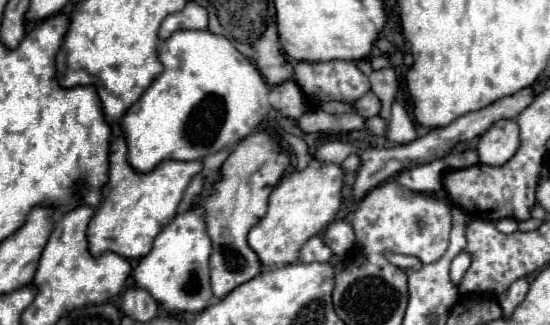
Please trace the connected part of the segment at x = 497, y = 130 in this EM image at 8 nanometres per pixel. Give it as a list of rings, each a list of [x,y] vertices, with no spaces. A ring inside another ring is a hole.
[[[498,121],[494,123],[478,141],[480,163],[490,167],[506,165],[518,151],[518,125],[516,121]]]

